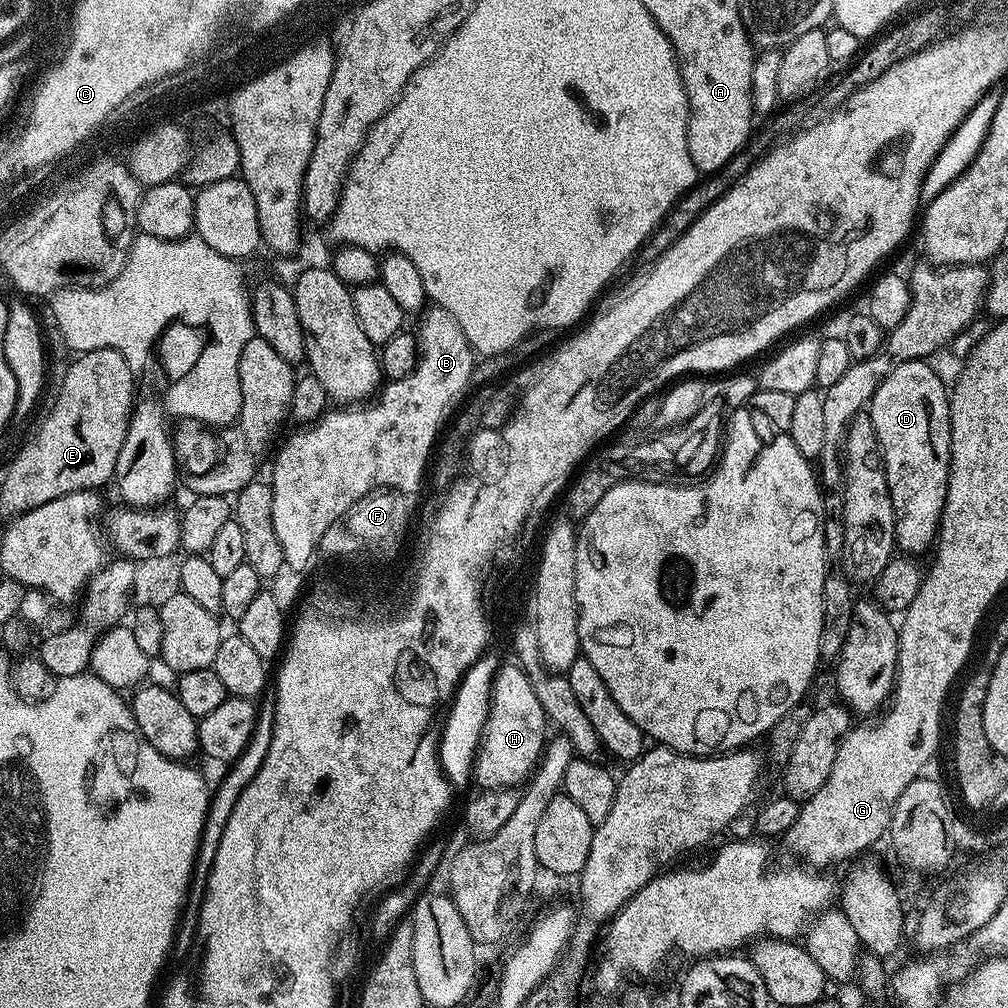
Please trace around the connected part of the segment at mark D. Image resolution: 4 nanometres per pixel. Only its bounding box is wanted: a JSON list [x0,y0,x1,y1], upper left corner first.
[866,359,952,554]

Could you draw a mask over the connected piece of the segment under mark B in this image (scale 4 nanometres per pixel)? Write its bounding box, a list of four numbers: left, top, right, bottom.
[270,307,478,569]

